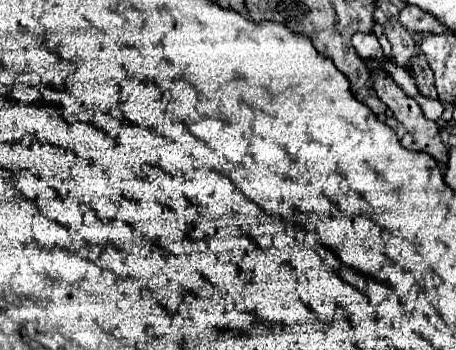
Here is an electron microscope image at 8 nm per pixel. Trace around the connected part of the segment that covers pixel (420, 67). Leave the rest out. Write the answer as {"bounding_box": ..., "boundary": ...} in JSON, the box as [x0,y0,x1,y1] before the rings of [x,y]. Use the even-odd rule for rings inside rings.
{"bounding_box":[411,53,435,97],"boundary":[[[419,53],[419,55],[413,57],[411,75],[413,75],[413,79],[415,79],[415,85],[419,87],[419,93],[423,93],[425,97],[431,97],[431,89],[435,89],[435,87],[433,87],[433,71],[431,71],[431,67],[427,65],[423,53]]]}

